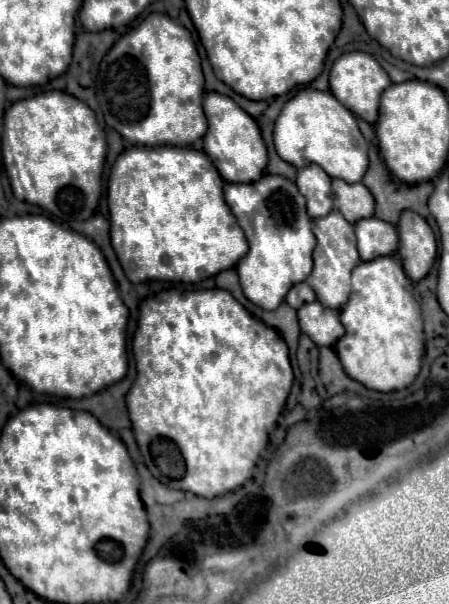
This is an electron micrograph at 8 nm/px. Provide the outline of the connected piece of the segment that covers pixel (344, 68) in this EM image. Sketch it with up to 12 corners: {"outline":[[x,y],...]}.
{"outline":[[348,52],[330,70],[330,92],[376,124],[386,70],[366,52]]}

